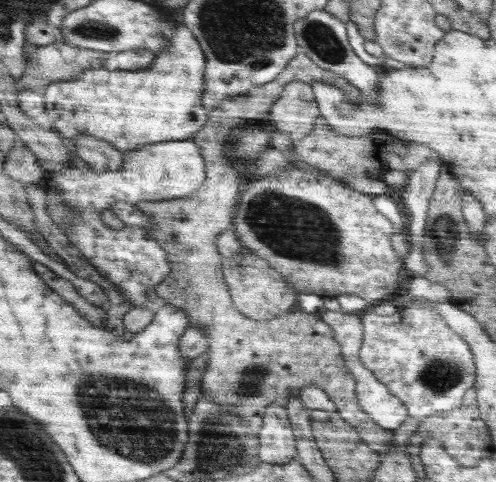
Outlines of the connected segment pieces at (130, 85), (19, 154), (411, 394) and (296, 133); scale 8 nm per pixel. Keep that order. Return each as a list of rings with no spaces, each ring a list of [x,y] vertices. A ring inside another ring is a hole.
[[[185,24],[174,30],[171,44],[165,48],[150,68],[118,69],[100,66],[80,73],[75,79],[51,84],[45,91],[46,107],[50,116],[49,128],[59,130],[76,144],[79,136],[90,134],[111,142],[121,151],[132,152],[157,142],[192,139],[205,128],[210,112],[204,107],[203,94],[207,83],[208,59],[201,42]]]
[[[17,144],[7,155],[5,173],[26,185],[39,183],[49,174],[38,155],[29,146]]]
[[[434,302],[410,304],[410,307],[398,308],[394,315],[382,318],[372,309],[367,309],[364,326],[365,341],[360,352],[361,362],[405,403],[410,416],[418,421],[457,409],[465,400],[465,394],[476,385],[477,370],[472,348],[466,340],[462,339],[462,336],[450,330],[440,313],[434,311]]]
[[[302,81],[285,85],[273,108],[272,129],[288,134],[293,141],[312,132],[316,120],[322,116],[313,87]]]

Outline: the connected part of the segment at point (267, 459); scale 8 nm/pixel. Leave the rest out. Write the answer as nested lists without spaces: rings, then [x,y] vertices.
[[[270,405],[259,431],[258,450],[262,463],[286,464],[297,458],[294,430],[285,406]]]

